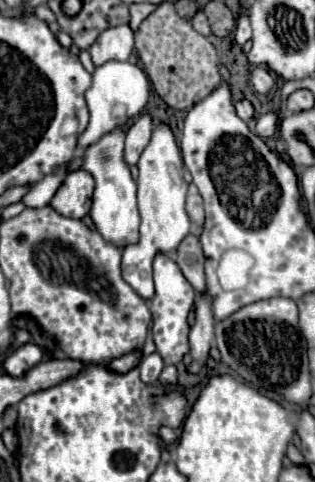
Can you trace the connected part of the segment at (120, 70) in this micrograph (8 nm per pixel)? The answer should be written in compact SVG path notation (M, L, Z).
M109 61L97 67L93 73L93 83L85 93L91 119L85 133L79 139L79 145L87 147L89 143L95 143L105 131L111 131L113 127L117 127L117 123L125 123L127 119L137 117L147 105L149 91L151 91L149 77L143 73L139 65L133 65L129 61Z

